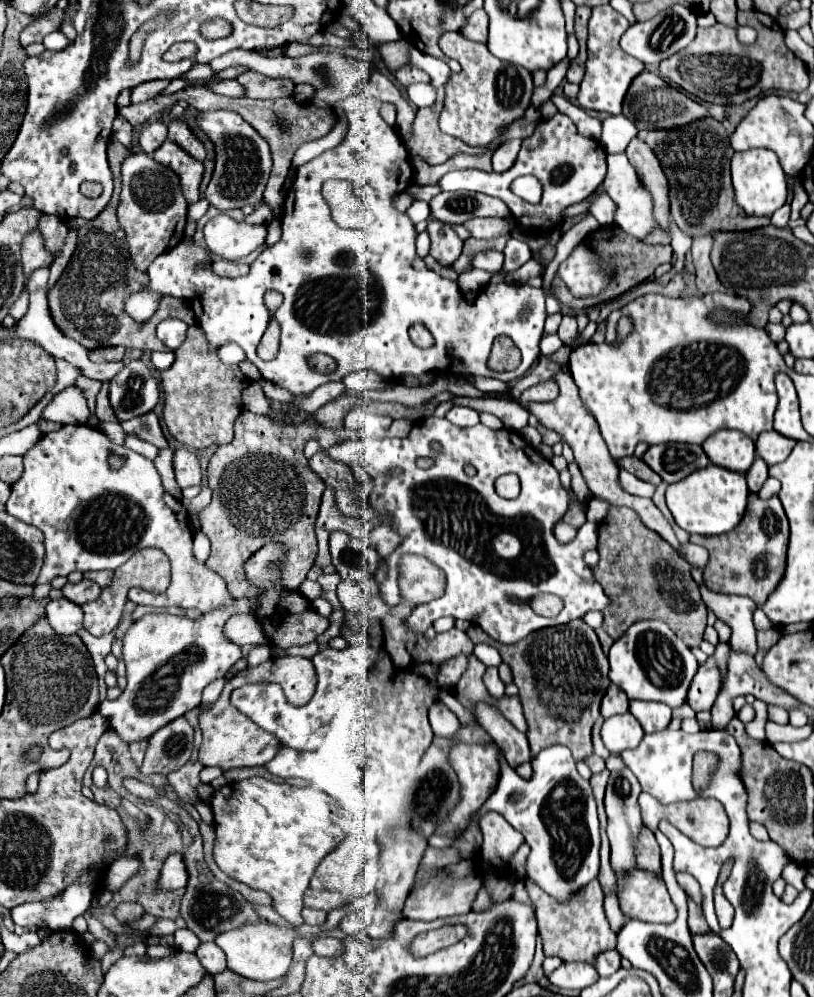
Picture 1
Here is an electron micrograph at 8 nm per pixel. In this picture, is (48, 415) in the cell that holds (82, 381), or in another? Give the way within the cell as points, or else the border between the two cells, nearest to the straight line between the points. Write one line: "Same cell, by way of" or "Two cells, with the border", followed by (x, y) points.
Two cells, with the border (74, 384), (83, 392), (87, 405), (91, 410), (91, 418), (89, 420), (89, 423)

